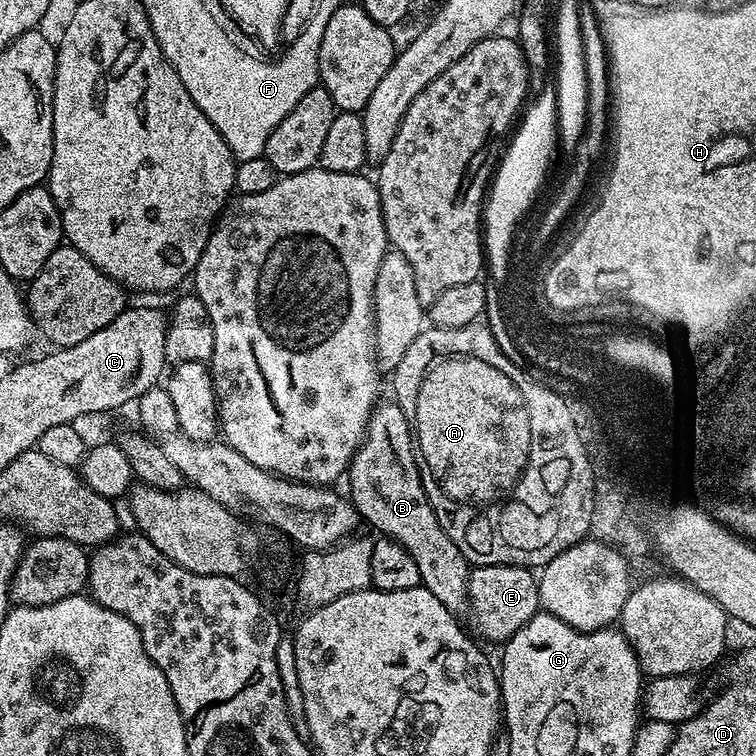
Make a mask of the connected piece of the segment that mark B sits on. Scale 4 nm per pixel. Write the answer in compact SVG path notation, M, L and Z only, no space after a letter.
M394 402L384 403L377 403L372 409L364 441L348 467L346 481L351 502L365 525L377 528L381 537L399 542L410 558L414 558L423 588L430 590L430 594L434 594L434 598L453 614L467 613L469 562L462 550L454 546L448 537L448 529L438 522L426 498L416 465L412 431L402 410Z

